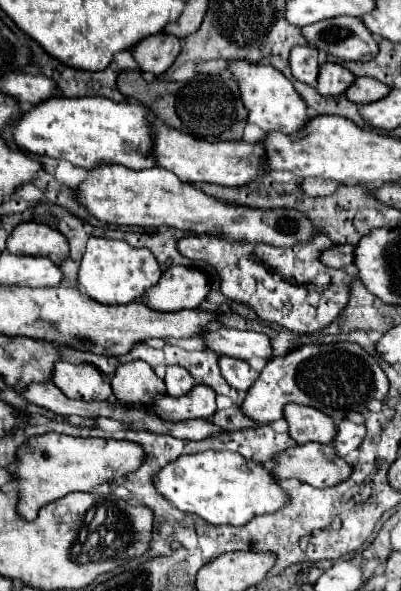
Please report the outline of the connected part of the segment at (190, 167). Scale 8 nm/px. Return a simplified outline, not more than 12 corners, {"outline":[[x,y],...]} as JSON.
{"outline":[[155,124],[155,160],[179,180],[245,186],[263,142],[207,142]]}

